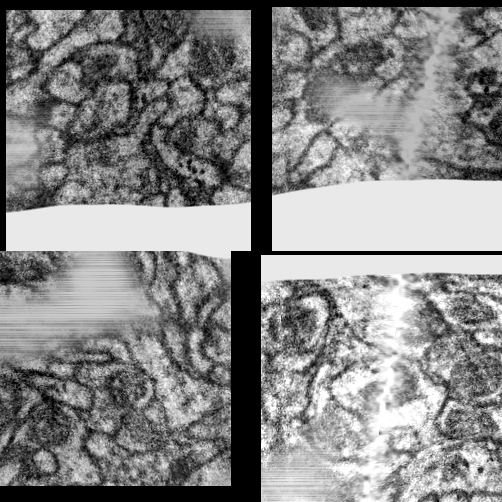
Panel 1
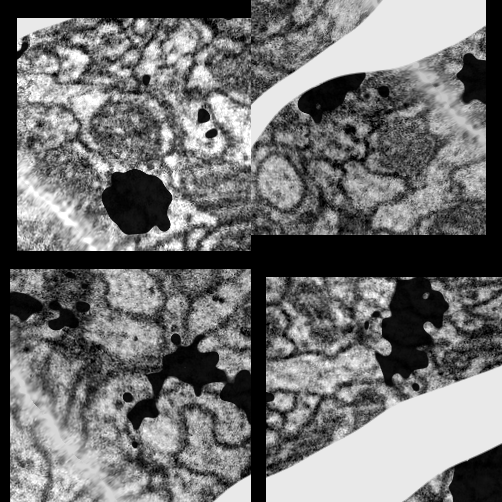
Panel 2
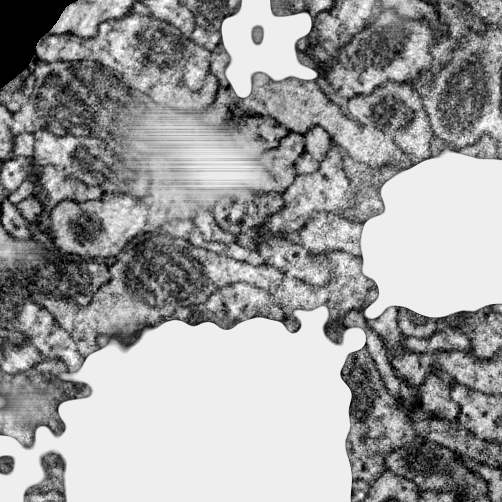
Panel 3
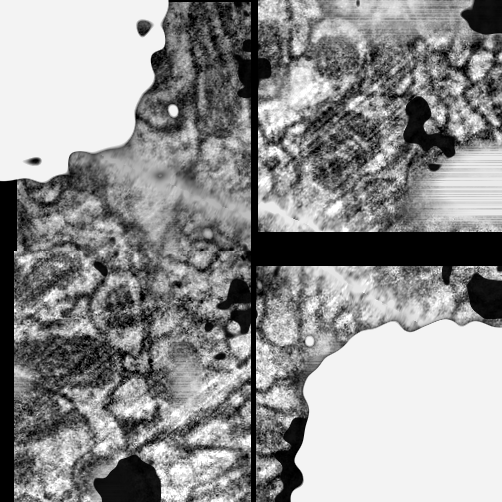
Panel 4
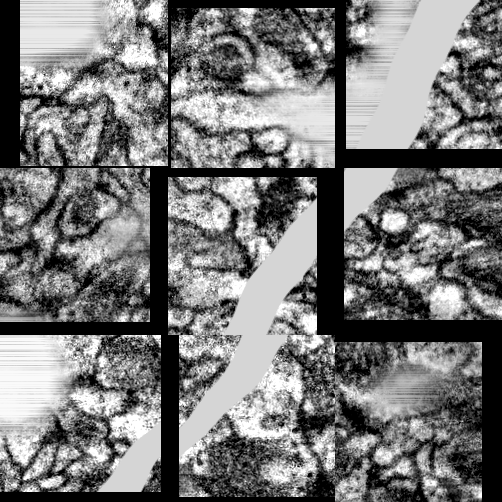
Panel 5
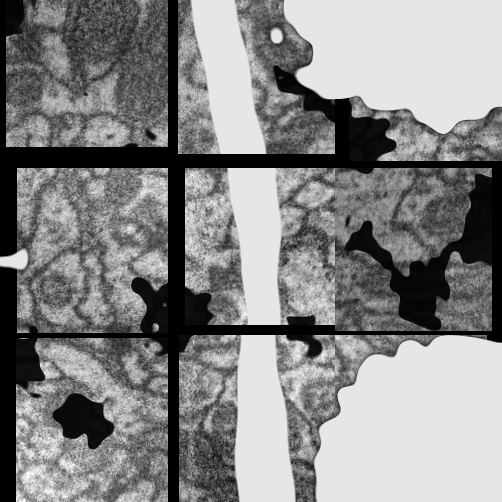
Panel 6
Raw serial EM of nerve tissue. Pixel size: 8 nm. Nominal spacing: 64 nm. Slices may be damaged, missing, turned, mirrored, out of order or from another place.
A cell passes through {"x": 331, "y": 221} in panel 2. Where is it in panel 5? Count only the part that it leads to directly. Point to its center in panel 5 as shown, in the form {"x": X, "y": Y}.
{"x": 45, "y": 459}

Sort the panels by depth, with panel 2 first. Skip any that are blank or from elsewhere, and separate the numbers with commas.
2, 5, 3, 4, 6, 1

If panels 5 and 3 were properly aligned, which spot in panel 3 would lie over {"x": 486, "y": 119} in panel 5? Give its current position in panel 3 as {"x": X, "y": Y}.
{"x": 188, "y": 46}

